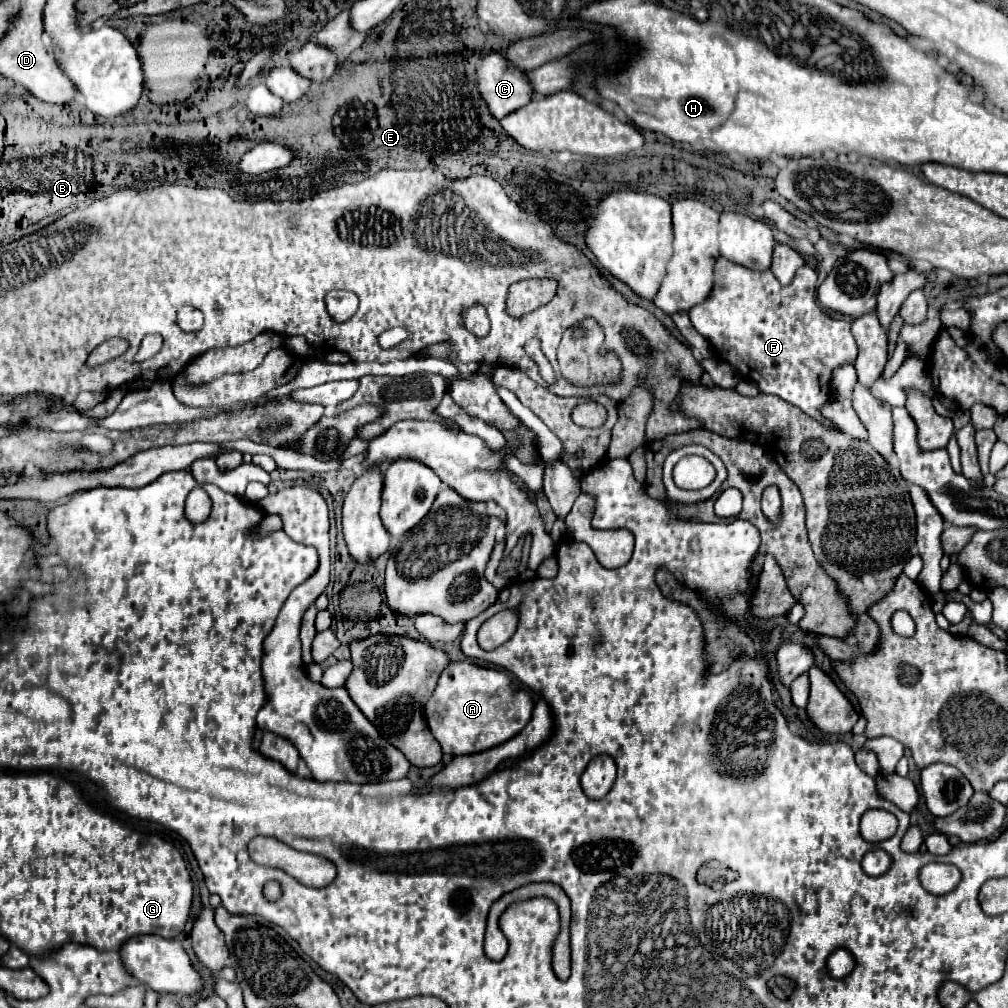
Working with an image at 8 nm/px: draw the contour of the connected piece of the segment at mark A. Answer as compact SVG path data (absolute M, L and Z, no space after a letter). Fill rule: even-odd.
M462 661L450 663L442 671L438 687L424 709L426 721L430 721L428 727L442 751L448 755L470 755L516 737L530 721L534 701L526 689L512 683L508 673Z

